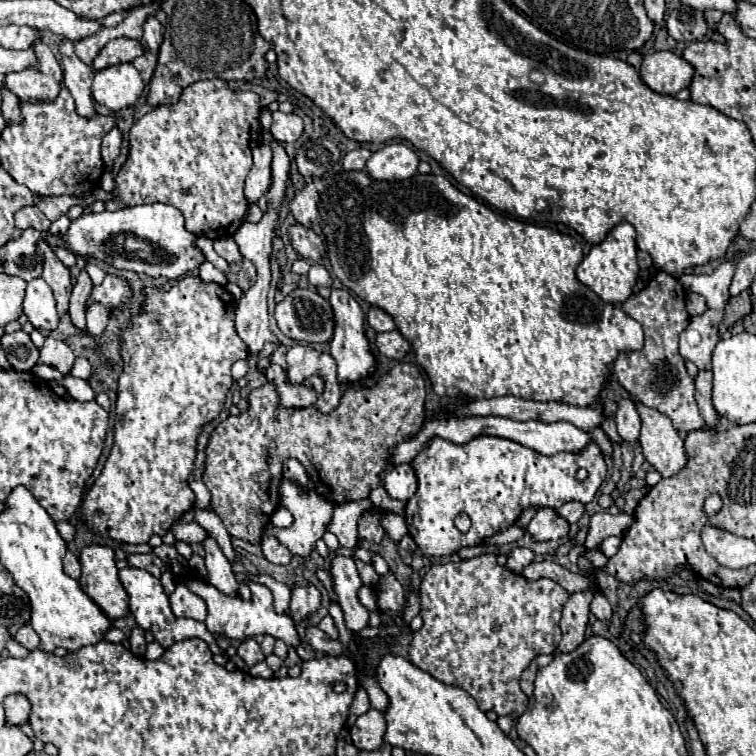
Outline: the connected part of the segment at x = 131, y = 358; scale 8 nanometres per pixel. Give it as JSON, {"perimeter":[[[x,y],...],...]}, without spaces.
{"perimeter":[[[184,275],[182,279],[176,281],[174,287],[170,287],[168,291],[160,291],[156,287],[146,287],[144,289],[144,303],[142,303],[142,311],[140,315],[132,315],[130,323],[126,329],[122,329],[120,333],[120,357],[124,361],[122,365],[122,373],[118,377],[118,401],[116,401],[116,425],[114,425],[114,447],[108,455],[108,461],[100,473],[100,477],[94,481],[94,485],[88,489],[88,495],[82,503],[82,515],[88,523],[88,527],[100,535],[108,535],[116,541],[128,543],[128,545],[142,545],[148,543],[148,539],[156,533],[160,537],[164,537],[172,525],[176,521],[180,521],[180,517],[192,509],[194,505],[194,493],[188,487],[188,475],[192,471],[194,465],[194,457],[196,457],[196,437],[202,429],[204,423],[212,421],[224,407],[224,399],[226,393],[232,385],[232,375],[230,375],[230,367],[234,361],[238,359],[248,359],[250,349],[246,347],[246,343],[242,343],[242,339],[238,337],[238,333],[234,331],[234,297],[218,283],[204,283],[200,277],[194,275]]]}

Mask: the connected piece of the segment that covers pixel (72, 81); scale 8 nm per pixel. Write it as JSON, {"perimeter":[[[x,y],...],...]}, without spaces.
{"perimeter":[[[64,39],[60,43],[60,53],[62,53],[64,85],[70,89],[72,97],[76,101],[76,111],[82,117],[92,117],[96,113],[92,97],[90,97],[90,85],[92,85],[94,71],[76,57],[74,41]]]}

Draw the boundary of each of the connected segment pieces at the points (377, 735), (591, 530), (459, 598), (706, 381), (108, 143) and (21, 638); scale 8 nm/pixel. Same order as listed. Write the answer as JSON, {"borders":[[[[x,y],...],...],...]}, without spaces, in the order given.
{"borders":[[[[370,709],[368,713],[360,715],[356,723],[350,727],[352,743],[360,751],[376,751],[382,745],[384,733],[386,733],[386,719],[376,709]]],[[[596,513],[592,515],[590,519],[590,525],[588,525],[588,535],[586,535],[586,541],[584,541],[584,549],[586,551],[594,551],[604,537],[608,535],[616,535],[616,537],[622,537],[624,531],[632,525],[632,517],[626,515],[626,513],[618,513],[618,515],[612,515],[612,513]]],[[[480,555],[460,563],[434,565],[424,575],[420,593],[420,615],[424,619],[424,627],[412,633],[412,663],[434,679],[468,691],[482,711],[494,711],[496,715],[512,715],[512,719],[518,719],[528,707],[528,697],[522,693],[518,679],[536,655],[554,653],[560,643],[558,621],[568,599],[568,591],[552,579],[528,581],[498,565],[496,555]]],[[[698,371],[694,377],[694,387],[696,387],[696,403],[706,419],[708,425],[714,425],[718,421],[718,413],[712,407],[712,371]]],[[[114,127],[104,139],[102,139],[102,161],[106,167],[110,167],[110,161],[114,161],[120,155],[122,147],[122,133],[118,127]]],[[[24,625],[24,627],[20,627],[18,633],[14,635],[14,641],[18,641],[20,645],[24,645],[28,651],[38,649],[38,645],[40,645],[38,633],[32,629],[32,625]]]]}

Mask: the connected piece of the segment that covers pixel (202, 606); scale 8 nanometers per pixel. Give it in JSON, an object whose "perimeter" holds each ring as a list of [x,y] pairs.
{"perimeter":[[[178,583],[176,591],[170,595],[170,605],[176,617],[190,617],[194,621],[206,619],[206,603],[194,595],[184,583]]]}

